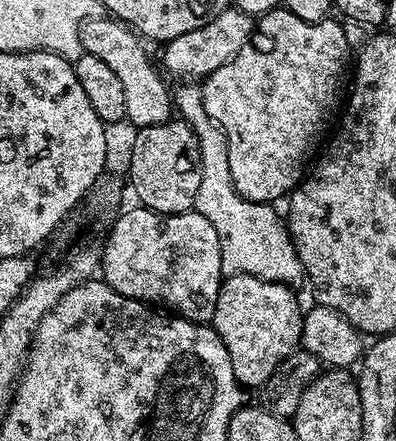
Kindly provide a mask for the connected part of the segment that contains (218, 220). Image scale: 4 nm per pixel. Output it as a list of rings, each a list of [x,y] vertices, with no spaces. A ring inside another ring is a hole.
[[[184,82],[174,92],[174,108],[179,119],[194,130],[198,138],[198,150],[202,158],[202,182],[198,182],[195,212],[205,217],[218,232],[221,242],[221,270],[224,274],[250,274],[254,278],[269,280],[275,284],[297,286],[304,284],[304,267],[288,235],[285,221],[275,212],[271,203],[259,204],[242,198],[230,178],[230,158],[226,150],[224,132],[206,114],[200,88],[195,83]]]

